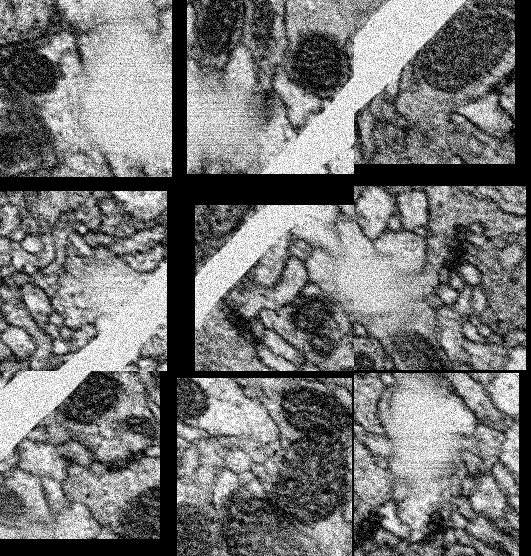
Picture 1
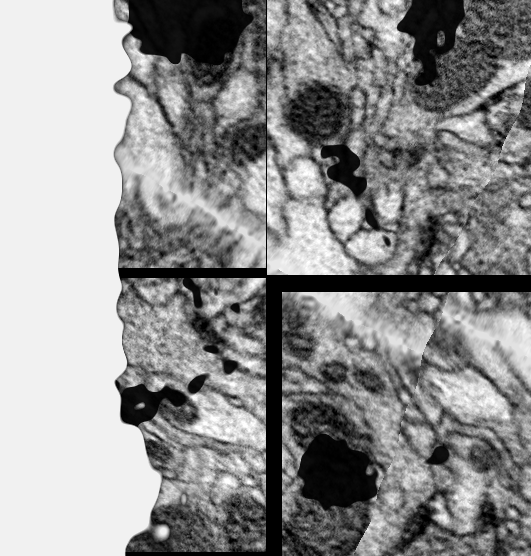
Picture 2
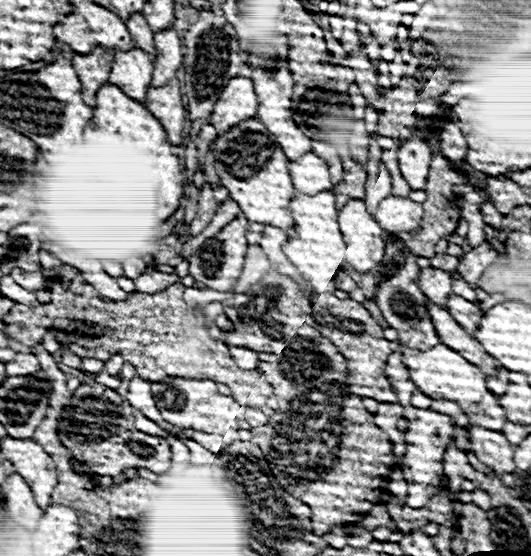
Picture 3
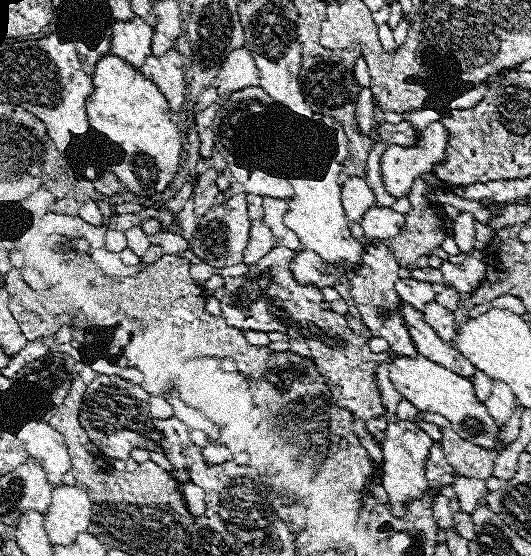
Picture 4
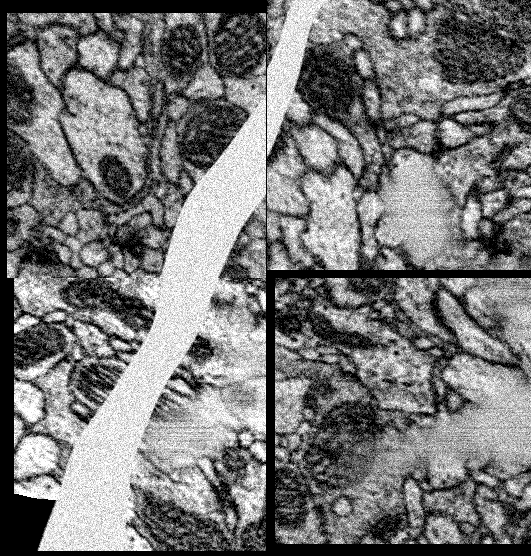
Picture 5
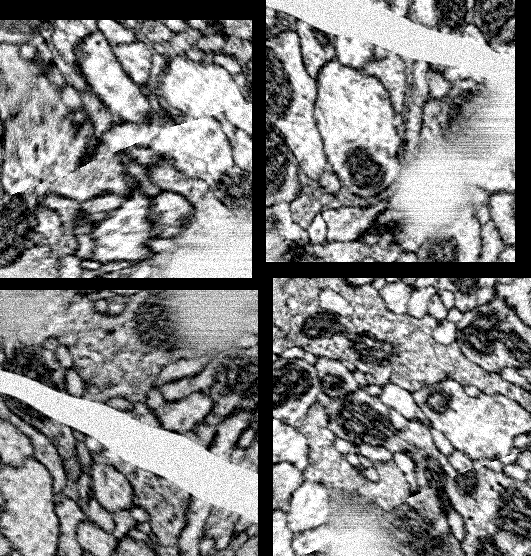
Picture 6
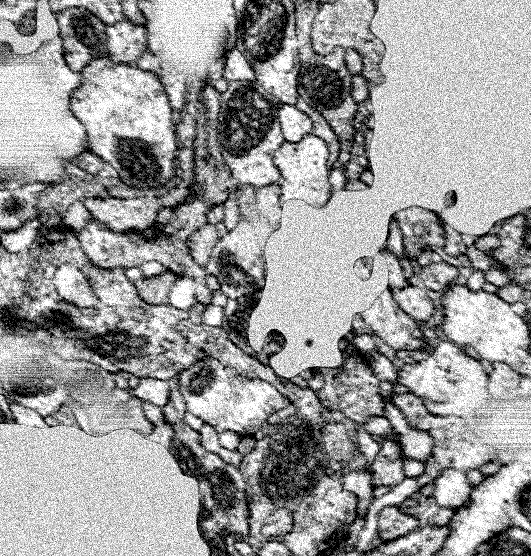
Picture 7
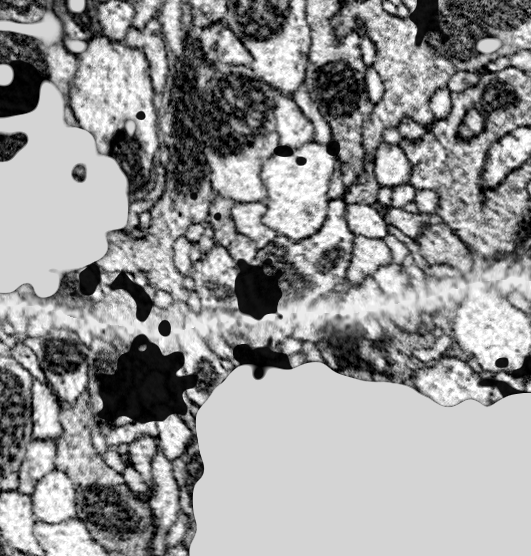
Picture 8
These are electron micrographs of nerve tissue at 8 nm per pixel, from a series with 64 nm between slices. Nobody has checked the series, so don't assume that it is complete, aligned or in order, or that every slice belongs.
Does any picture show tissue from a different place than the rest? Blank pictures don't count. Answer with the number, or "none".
none

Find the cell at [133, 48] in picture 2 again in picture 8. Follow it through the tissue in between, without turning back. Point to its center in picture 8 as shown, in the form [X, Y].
[116, 17]

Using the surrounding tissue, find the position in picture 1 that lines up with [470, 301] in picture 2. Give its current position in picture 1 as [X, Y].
[477, 335]

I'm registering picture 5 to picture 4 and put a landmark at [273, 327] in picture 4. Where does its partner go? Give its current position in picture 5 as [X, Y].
[318, 340]

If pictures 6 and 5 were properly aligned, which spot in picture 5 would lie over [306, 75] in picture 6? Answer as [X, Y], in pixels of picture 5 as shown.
[44, 78]

